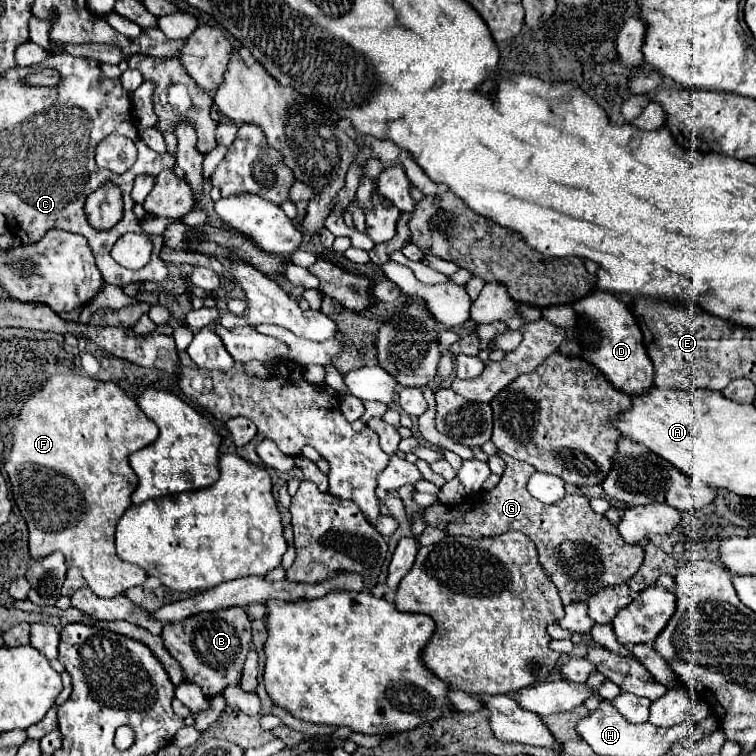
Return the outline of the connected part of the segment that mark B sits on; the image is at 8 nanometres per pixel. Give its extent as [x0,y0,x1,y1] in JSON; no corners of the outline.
[164,607,252,697]

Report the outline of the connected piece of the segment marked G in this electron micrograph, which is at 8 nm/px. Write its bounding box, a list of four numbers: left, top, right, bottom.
[398,451,644,605]

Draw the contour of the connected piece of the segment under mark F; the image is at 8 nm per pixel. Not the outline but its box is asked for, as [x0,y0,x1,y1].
[4,375,158,597]

